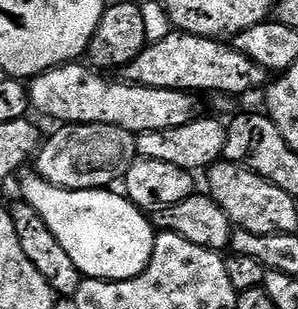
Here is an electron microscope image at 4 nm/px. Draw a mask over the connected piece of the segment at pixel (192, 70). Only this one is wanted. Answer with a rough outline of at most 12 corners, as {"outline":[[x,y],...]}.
{"outline":[[173,31],[122,71],[142,87],[227,95],[270,74],[227,40]]}

